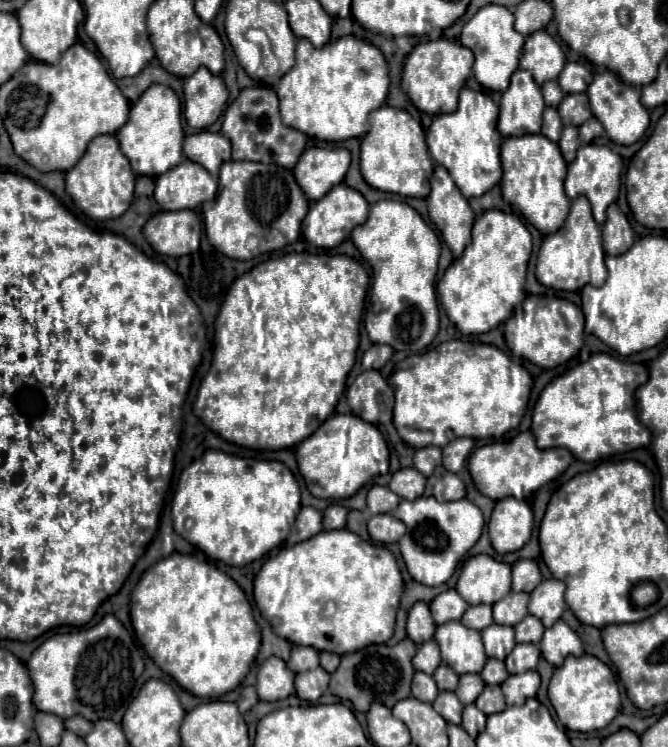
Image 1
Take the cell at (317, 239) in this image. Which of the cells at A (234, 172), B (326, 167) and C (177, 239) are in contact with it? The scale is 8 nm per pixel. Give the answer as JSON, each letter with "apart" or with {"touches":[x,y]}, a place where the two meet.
{"A":{"touches":[303,220]},"B":{"touches":[326,193]},"C":"apart"}

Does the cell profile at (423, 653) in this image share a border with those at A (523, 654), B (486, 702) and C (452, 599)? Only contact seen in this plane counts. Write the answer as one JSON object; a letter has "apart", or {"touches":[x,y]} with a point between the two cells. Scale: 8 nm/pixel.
{"A":"apart","B":"apart","C":"apart"}

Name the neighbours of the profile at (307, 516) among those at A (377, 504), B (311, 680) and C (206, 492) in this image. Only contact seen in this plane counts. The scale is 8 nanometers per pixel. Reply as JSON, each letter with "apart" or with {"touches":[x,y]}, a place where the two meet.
{"A":"apart","B":"apart","C":{"touches":[293,526]}}

